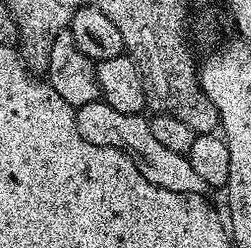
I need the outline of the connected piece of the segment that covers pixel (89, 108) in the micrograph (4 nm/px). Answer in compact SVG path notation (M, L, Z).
M98 100L76 109L75 123L77 132L81 132L81 136L85 136L89 144L113 148L122 154L128 154L133 164L137 164L141 176L157 184L157 188L169 188L169 192L181 192L182 194L204 193L205 187L201 176L197 176L193 164L189 164L187 155L172 152L171 149L162 146L153 136L150 121L143 114L117 112L117 108L109 108L107 102Z

